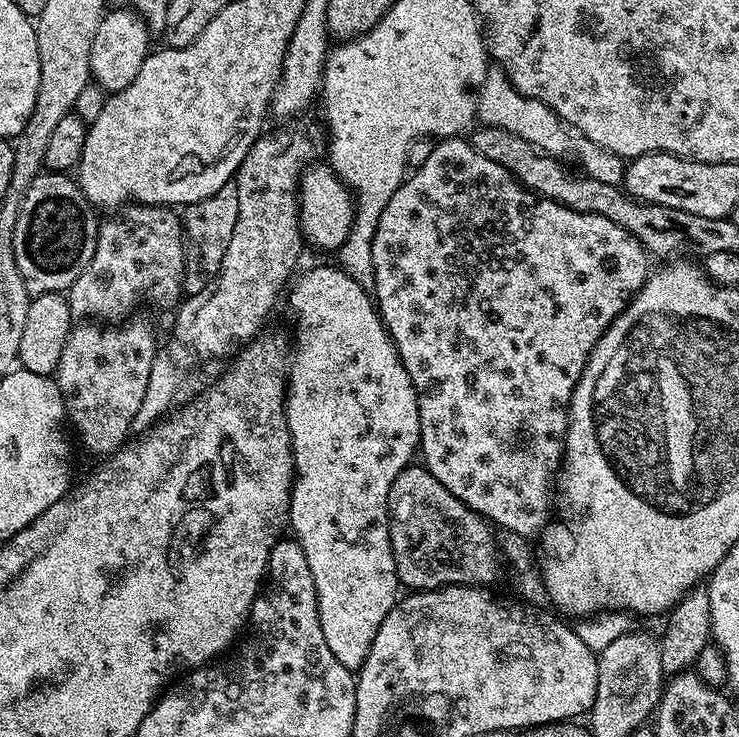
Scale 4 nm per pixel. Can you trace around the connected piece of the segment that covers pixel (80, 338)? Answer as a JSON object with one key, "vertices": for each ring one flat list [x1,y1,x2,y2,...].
{"vertices":[[133,318,125,319,123,322,113,323,111,326,105,326,100,322,80,322,73,327,71,334,66,338,66,346,62,346,62,358,58,362,54,373,56,384,60,387,60,393,64,399,64,410,66,420,69,425,76,427,76,432,80,435,80,440,99,458,107,458,121,448,129,439,132,432,131,422,134,421,134,414,138,413,138,408,142,403,142,398,145,397,146,384,150,377,150,370,158,353,156,347,156,336,152,333,152,328,144,320,132,320]]}

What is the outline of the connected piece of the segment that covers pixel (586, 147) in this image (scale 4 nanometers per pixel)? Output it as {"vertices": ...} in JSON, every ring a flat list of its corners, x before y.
{"vertices":[[492,66,488,69,476,97,476,115,481,125,510,130,510,134,518,134,518,138,526,138,526,142,533,144,541,153,565,158,564,156,576,156,580,152,581,162,588,164,587,175,593,176,598,182,623,185,625,157,615,156,612,152,599,148,594,142,581,136,577,128,569,126,557,112,550,110,550,106,529,96,523,96,508,81,508,76,499,67]]}

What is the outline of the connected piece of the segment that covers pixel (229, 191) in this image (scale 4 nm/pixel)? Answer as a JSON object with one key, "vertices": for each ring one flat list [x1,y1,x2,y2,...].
{"vertices":[[234,182,222,186,222,190,210,194,210,198,202,198,202,202,189,204,183,209,183,291,188,296,198,294,220,273,222,258,226,254,226,246,230,246,230,238,234,234,234,222,238,222,238,186]]}

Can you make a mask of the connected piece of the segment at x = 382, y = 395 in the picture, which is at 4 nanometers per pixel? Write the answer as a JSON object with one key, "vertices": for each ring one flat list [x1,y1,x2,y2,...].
{"vertices":[[338,266,312,268,309,272,302,272,291,281,286,292,286,300,288,296,288,304,292,307,292,320,296,323,296,353,291,353,290,356,284,398,284,417,288,423,288,433,292,435,292,467,294,469,288,522,291,531,296,531,293,532,294,539,302,546,306,554,306,562,310,562,310,574,314,578,314,590,318,602,318,618,322,622,322,635,326,638,326,646,330,646,334,658,338,658,342,666,359,670,370,652,379,626,398,601,396,588,401,587,401,582,396,573,388,529,388,495,390,486,394,486,394,478,398,478,401,470,413,463,415,456,412,455,417,455,420,447,420,415,410,374,402,362,399,350,396,349,396,343,392,341,392,335,388,333,388,328,380,318,369,289,358,286,358,282,354,282,354,278,350,278,350,274,346,274]]}

